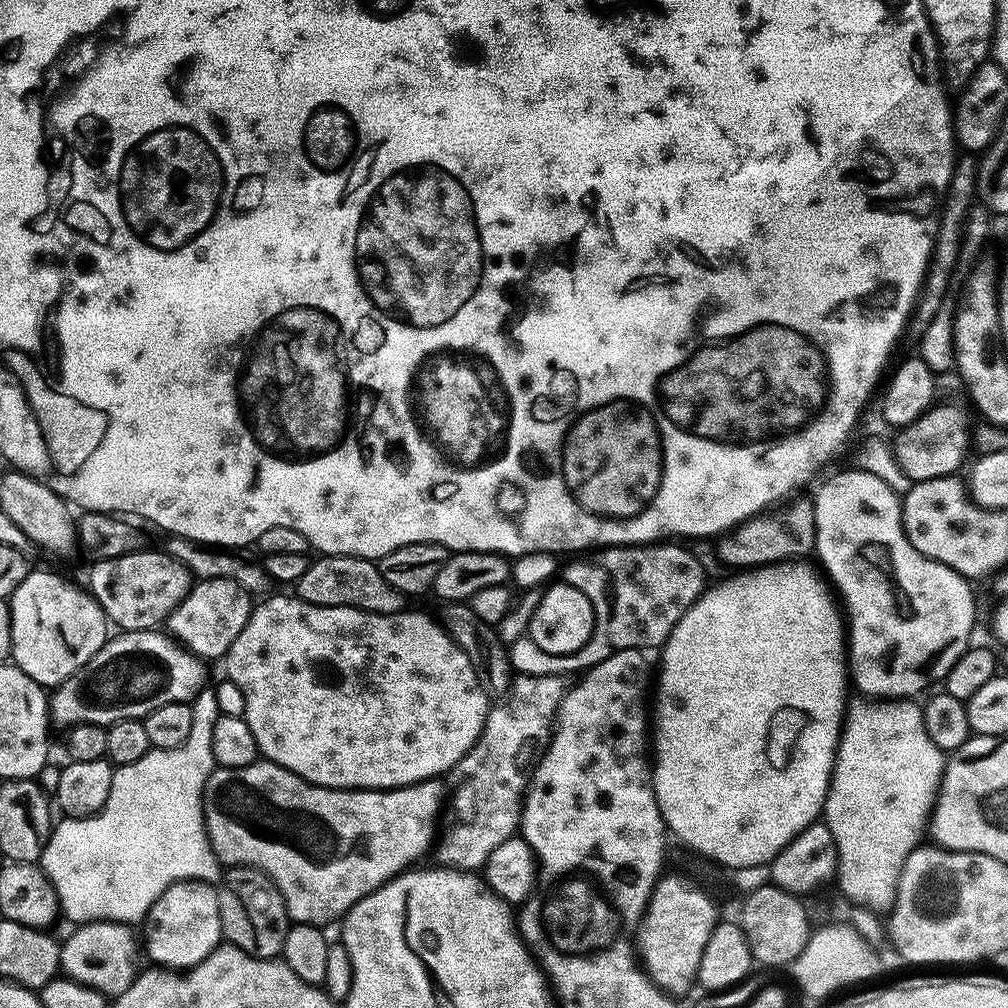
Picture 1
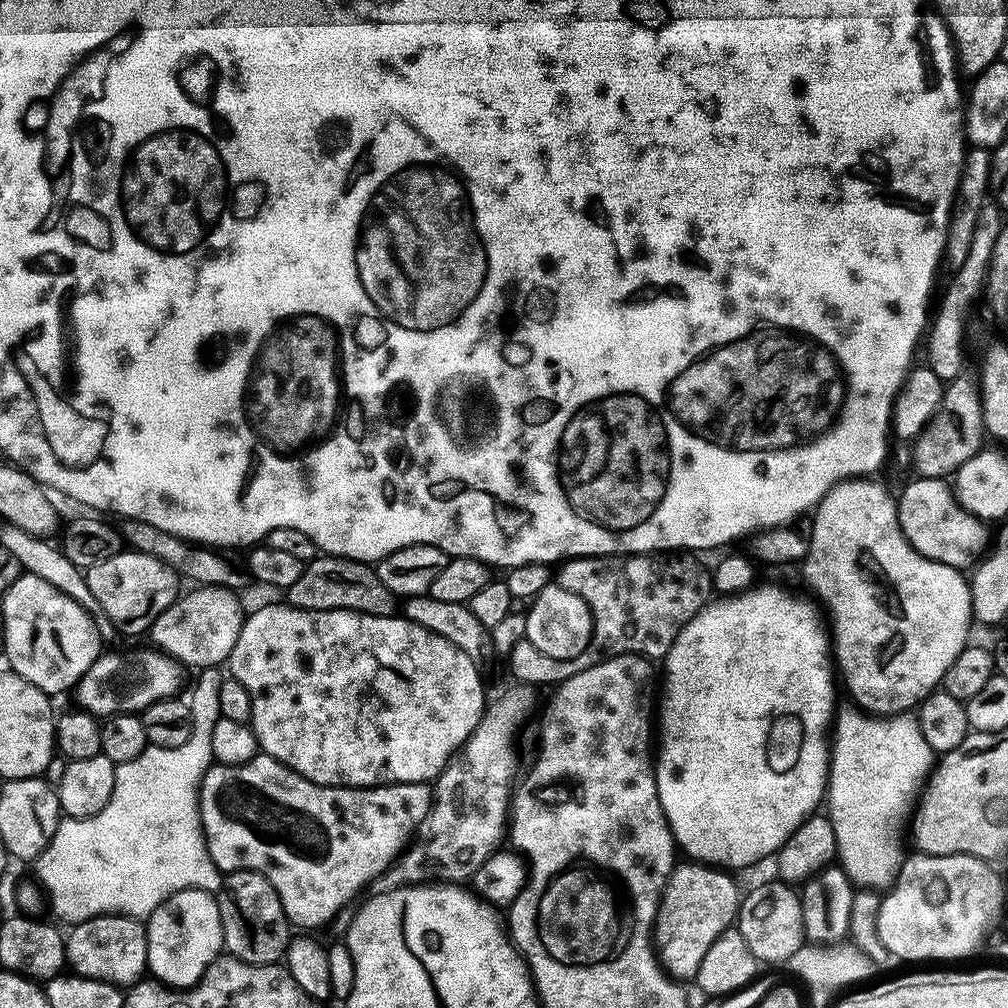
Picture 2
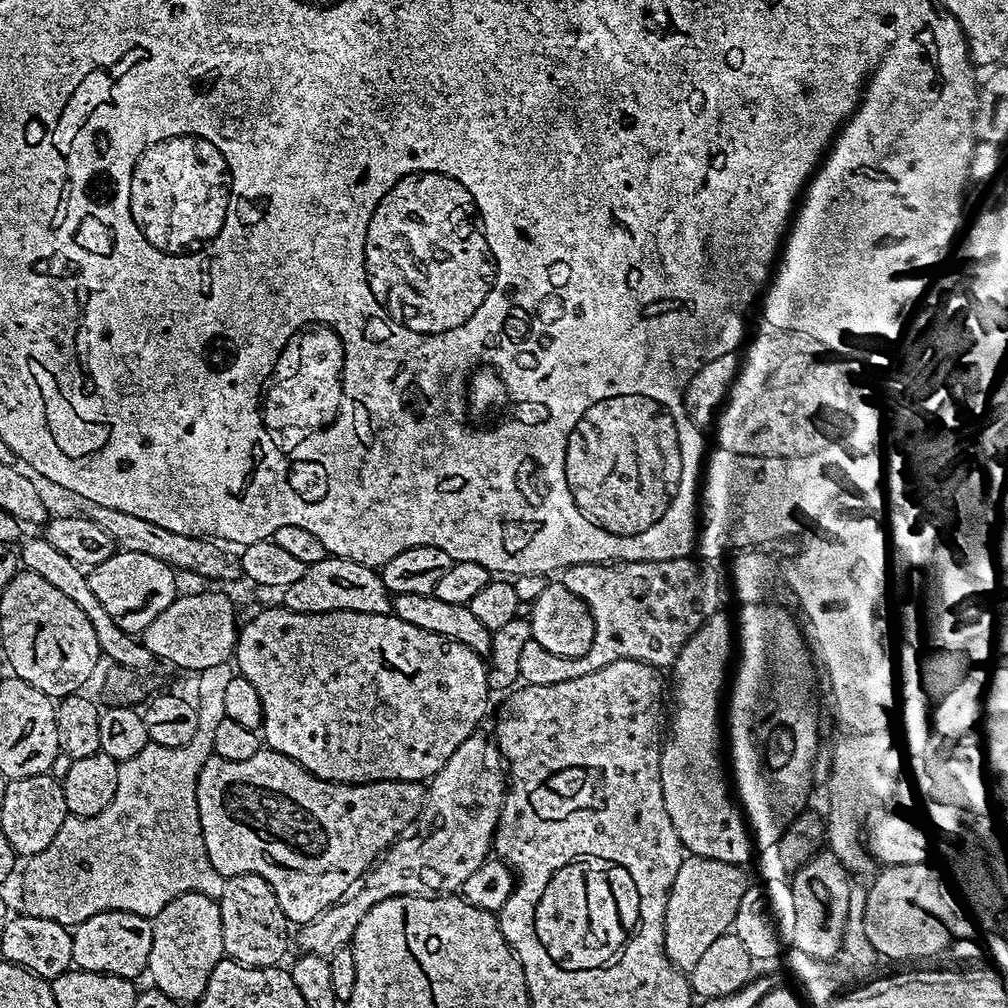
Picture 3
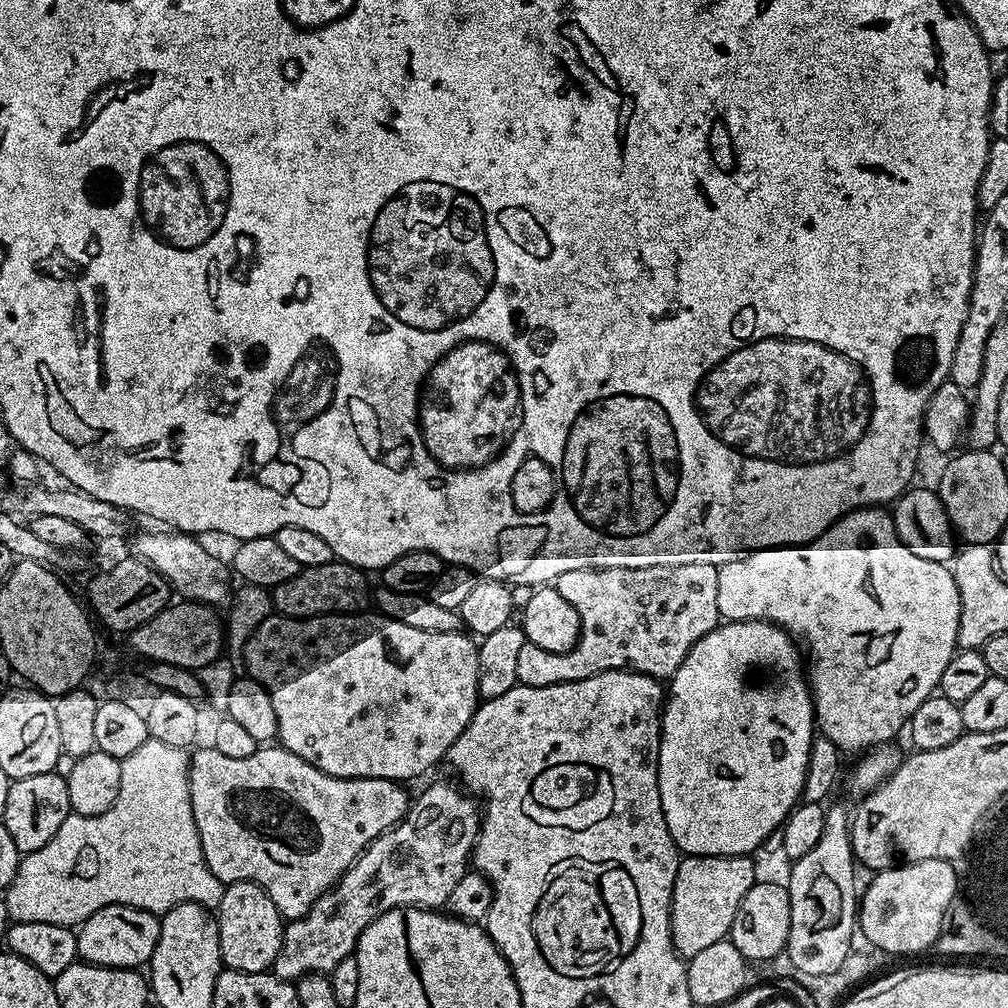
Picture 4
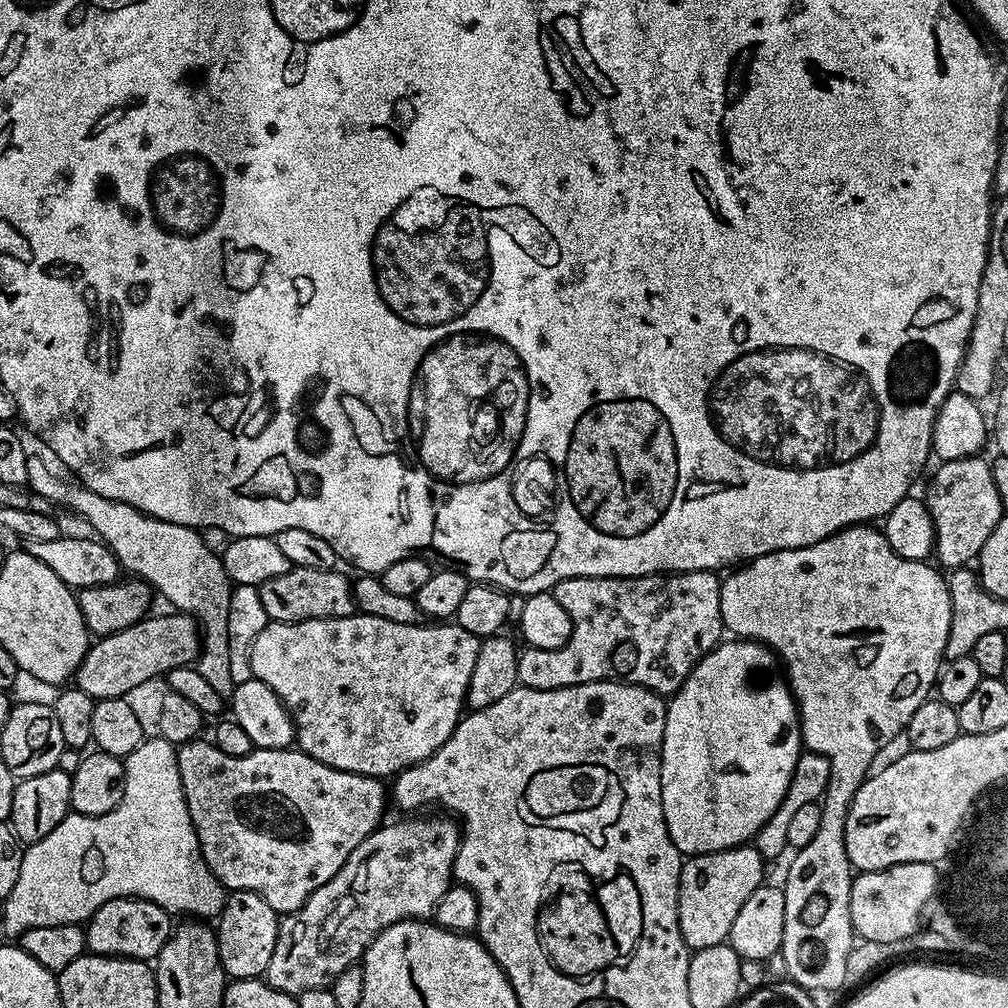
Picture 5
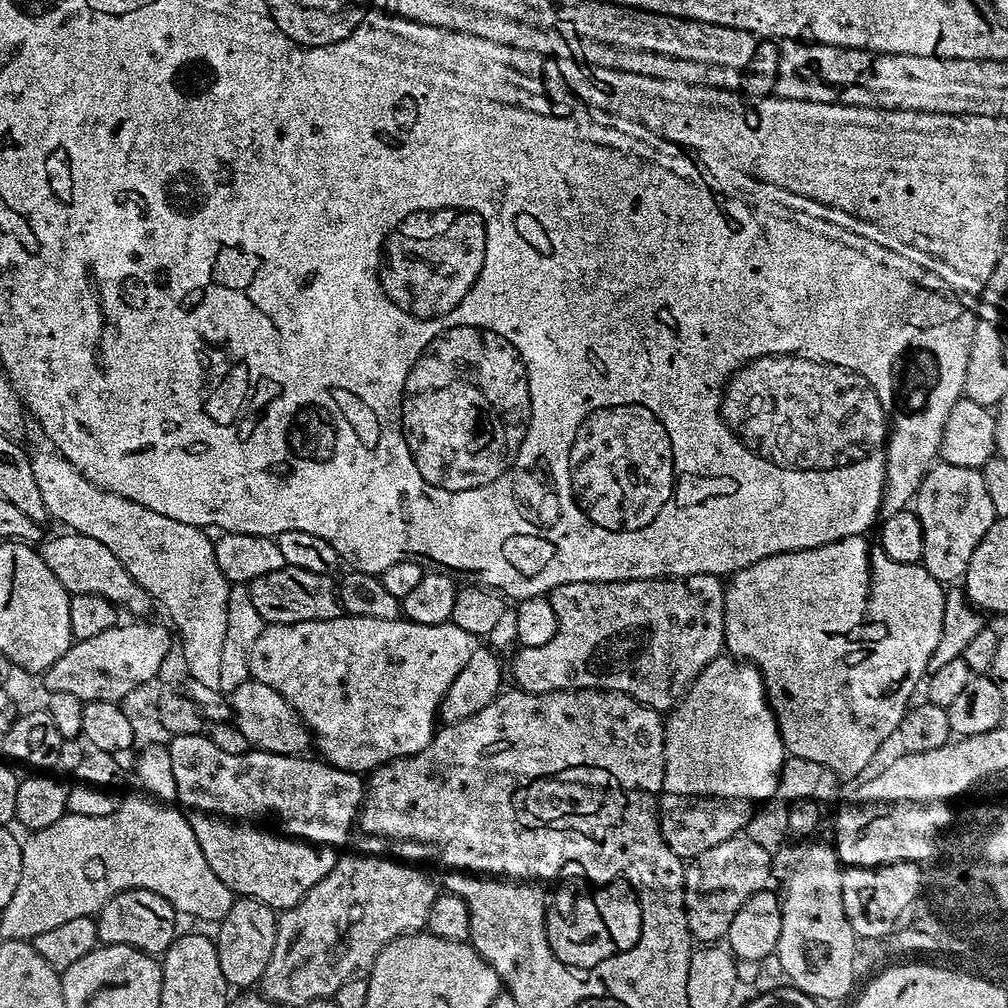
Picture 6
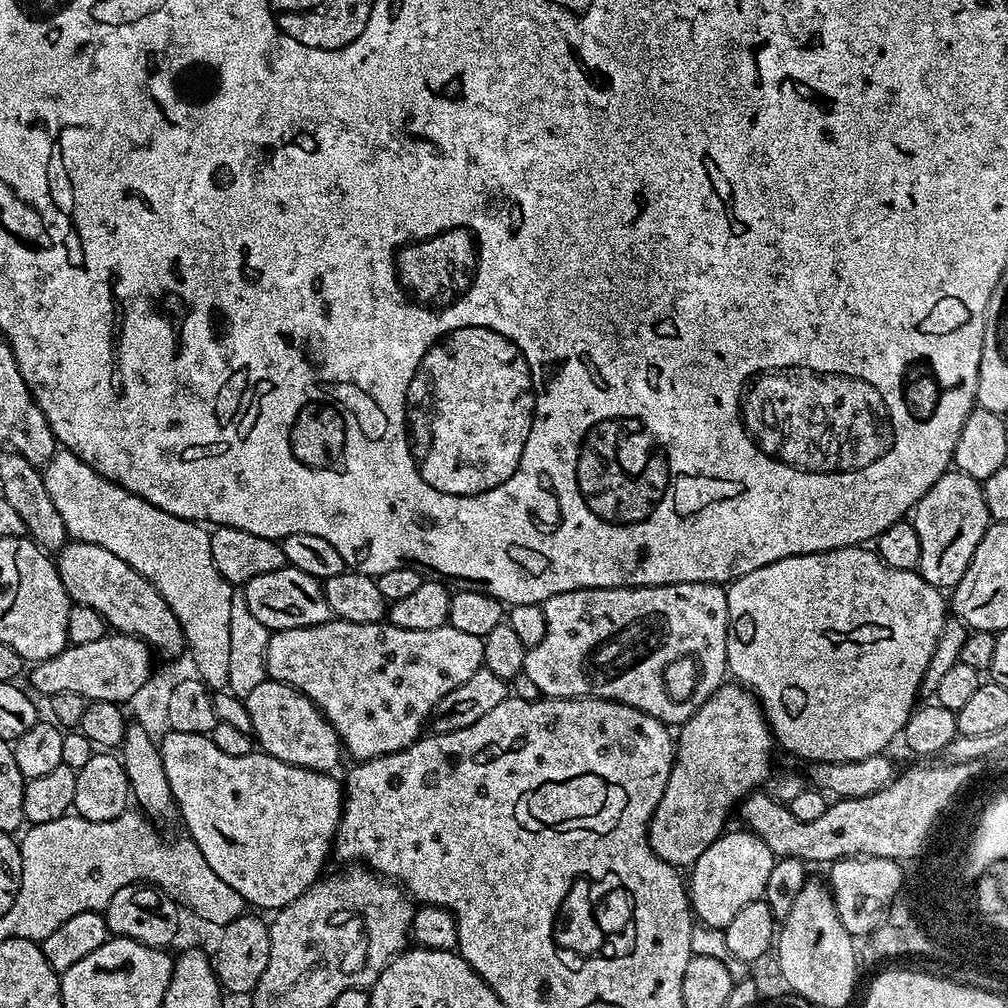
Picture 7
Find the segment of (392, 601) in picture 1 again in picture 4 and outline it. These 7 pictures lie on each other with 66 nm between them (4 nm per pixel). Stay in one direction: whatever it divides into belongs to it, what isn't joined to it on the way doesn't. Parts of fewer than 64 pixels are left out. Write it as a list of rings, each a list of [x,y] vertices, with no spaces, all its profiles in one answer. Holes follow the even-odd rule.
[[[343,562],[301,568],[297,576],[290,578],[290,582],[282,582],[277,588],[271,589],[272,607],[279,615],[294,616],[298,620],[359,613],[359,608],[370,600],[368,580],[363,575],[367,576],[357,565]]]

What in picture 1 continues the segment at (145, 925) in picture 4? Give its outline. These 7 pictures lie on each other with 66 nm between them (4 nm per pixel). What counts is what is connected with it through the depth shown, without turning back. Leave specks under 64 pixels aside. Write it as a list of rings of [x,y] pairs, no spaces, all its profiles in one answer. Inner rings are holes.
[[[94,920],[71,929],[68,941],[60,944],[60,972],[75,984],[103,992],[115,998],[132,985],[138,975],[136,968],[136,940],[129,925],[110,920]]]

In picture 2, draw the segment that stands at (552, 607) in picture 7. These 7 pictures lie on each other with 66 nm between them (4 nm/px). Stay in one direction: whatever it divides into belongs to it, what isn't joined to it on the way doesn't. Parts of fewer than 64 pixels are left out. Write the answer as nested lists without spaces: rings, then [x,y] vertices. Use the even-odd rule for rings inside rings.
[[[621,554],[619,556],[577,556],[569,558],[559,565],[558,568],[558,583],[566,590],[570,590],[574,594],[578,594],[590,606],[592,611],[592,640],[586,646],[586,650],[582,650],[582,654],[578,654],[569,660],[562,658],[550,658],[550,654],[542,654],[542,650],[538,650],[538,646],[534,646],[527,638],[519,640],[514,646],[514,650],[507,653],[508,668],[512,671],[512,676],[516,680],[521,680],[519,683],[524,686],[537,686],[536,684],[552,684],[551,686],[559,686],[568,680],[574,674],[578,674],[582,670],[586,670],[590,666],[594,666],[598,662],[607,660],[610,656],[631,656],[639,654],[649,658],[663,658],[668,655],[670,646],[678,638],[678,634],[684,628],[684,625],[696,617],[698,612],[704,609],[705,604],[709,603],[710,597],[713,595],[714,589],[712,586],[712,572],[709,569],[704,569],[704,564],[700,560],[695,560],[695,555],[692,554]]]

